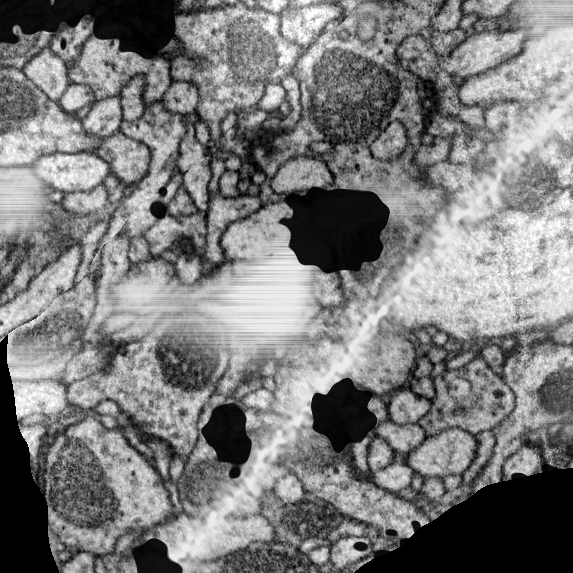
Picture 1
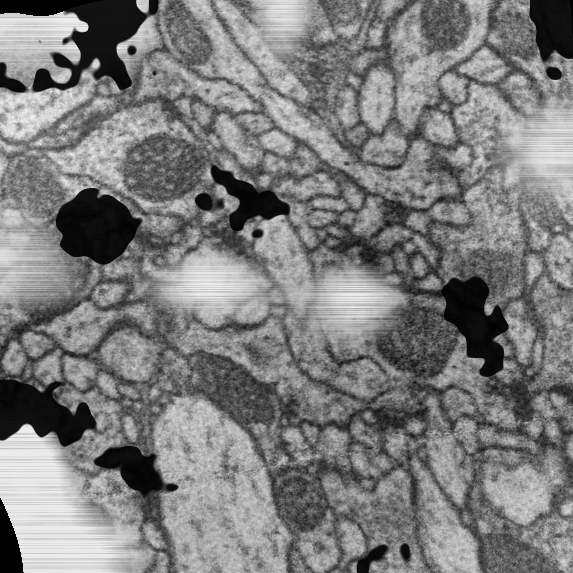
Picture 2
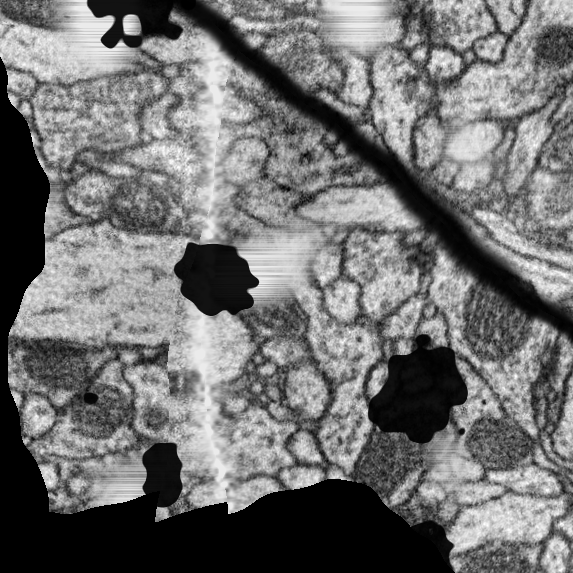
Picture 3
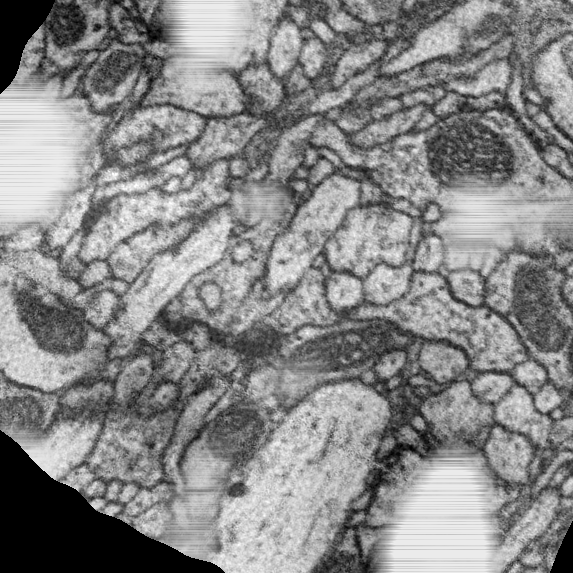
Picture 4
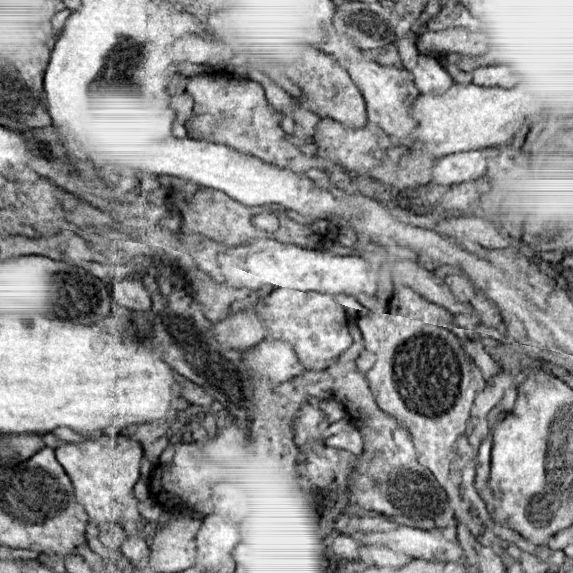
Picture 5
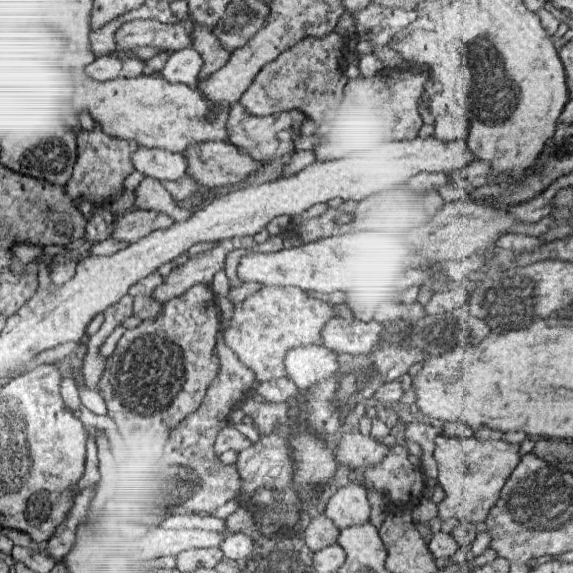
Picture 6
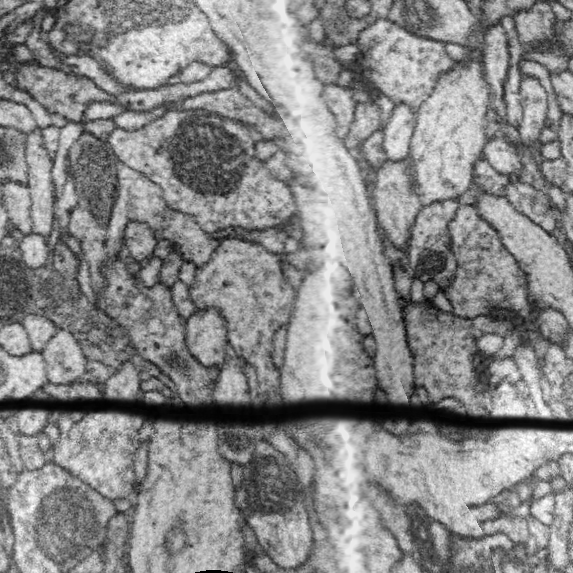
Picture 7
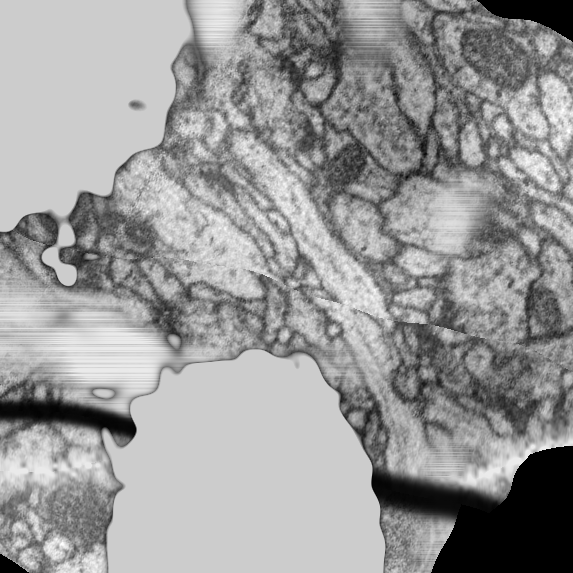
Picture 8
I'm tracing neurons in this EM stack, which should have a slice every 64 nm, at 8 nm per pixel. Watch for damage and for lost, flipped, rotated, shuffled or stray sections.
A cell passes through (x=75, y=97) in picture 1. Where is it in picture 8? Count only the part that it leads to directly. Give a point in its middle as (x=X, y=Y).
(x=554, y=222)

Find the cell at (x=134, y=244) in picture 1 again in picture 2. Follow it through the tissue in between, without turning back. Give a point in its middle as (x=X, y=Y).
(x=255, y=124)

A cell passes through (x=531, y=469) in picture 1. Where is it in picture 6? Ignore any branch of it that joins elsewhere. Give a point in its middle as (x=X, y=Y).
(x=443, y=545)

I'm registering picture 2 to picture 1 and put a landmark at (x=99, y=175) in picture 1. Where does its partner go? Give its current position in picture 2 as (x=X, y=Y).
(x=370, y=113)

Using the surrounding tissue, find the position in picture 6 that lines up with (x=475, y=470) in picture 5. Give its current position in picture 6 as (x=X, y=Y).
(x=100, y=468)

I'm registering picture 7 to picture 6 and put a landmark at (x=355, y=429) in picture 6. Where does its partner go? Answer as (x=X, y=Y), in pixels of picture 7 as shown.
(x=144, y=372)

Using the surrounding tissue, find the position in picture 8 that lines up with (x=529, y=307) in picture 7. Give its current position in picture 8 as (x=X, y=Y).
(x=365, y=56)

